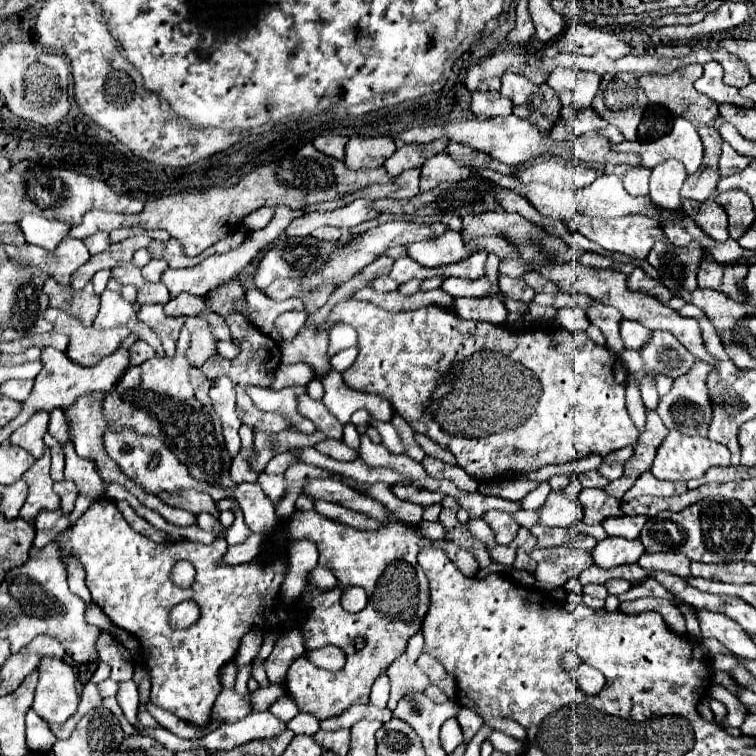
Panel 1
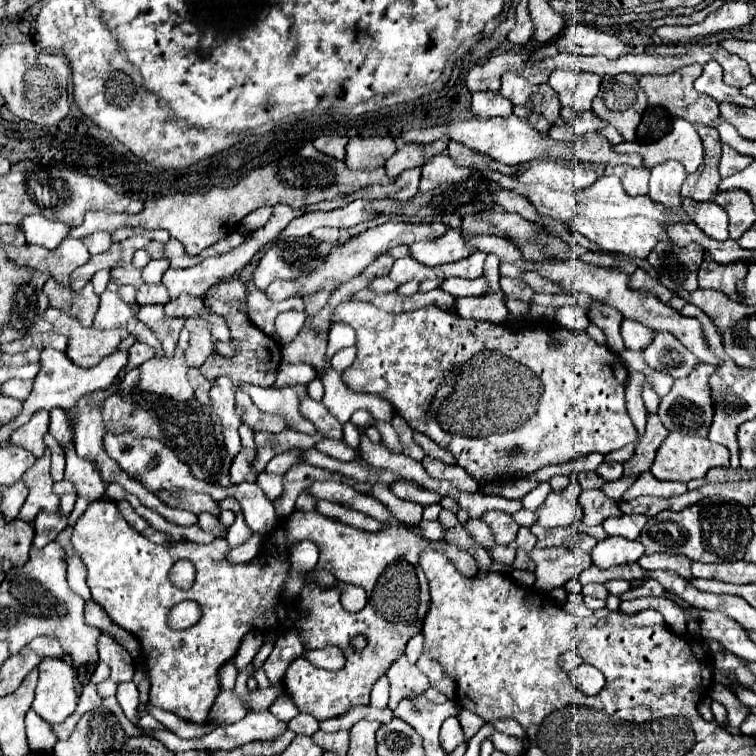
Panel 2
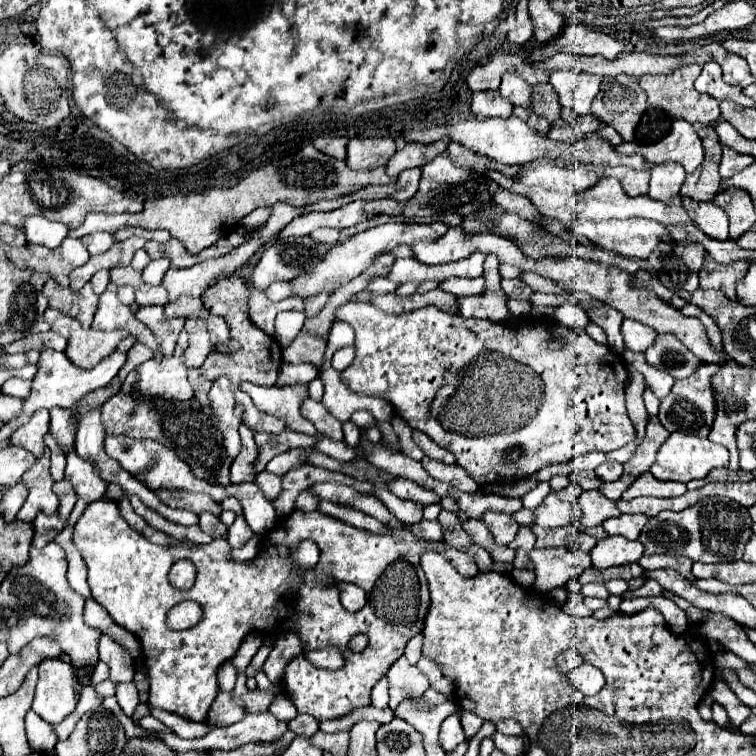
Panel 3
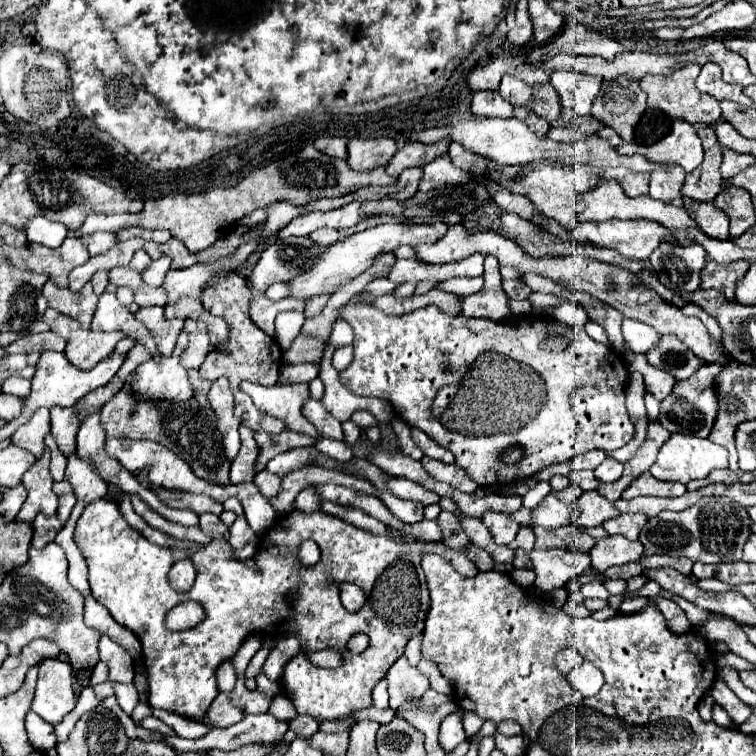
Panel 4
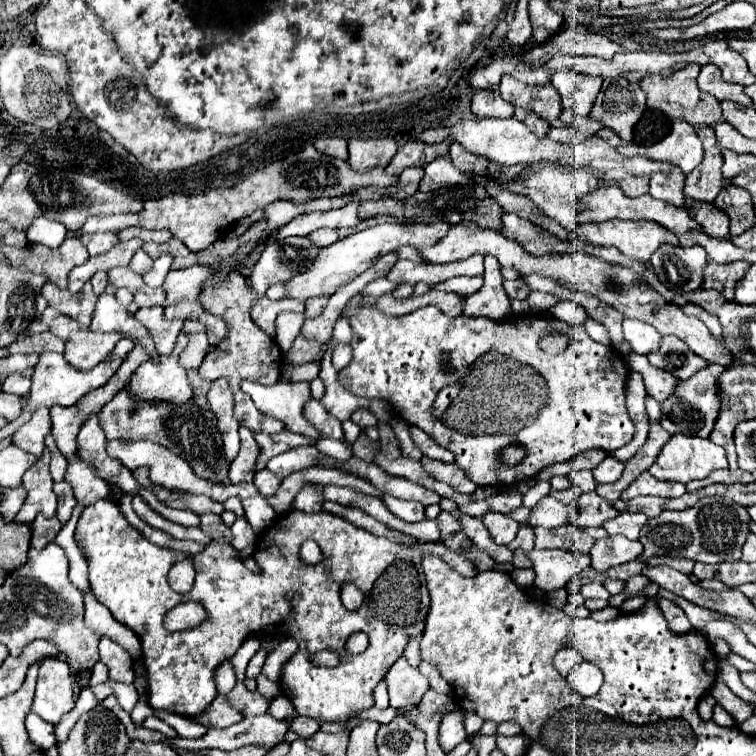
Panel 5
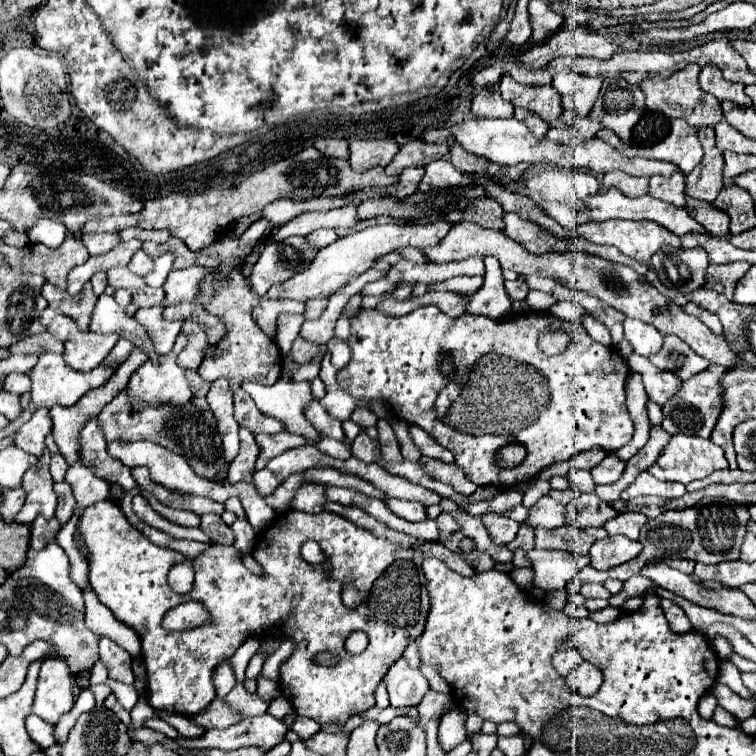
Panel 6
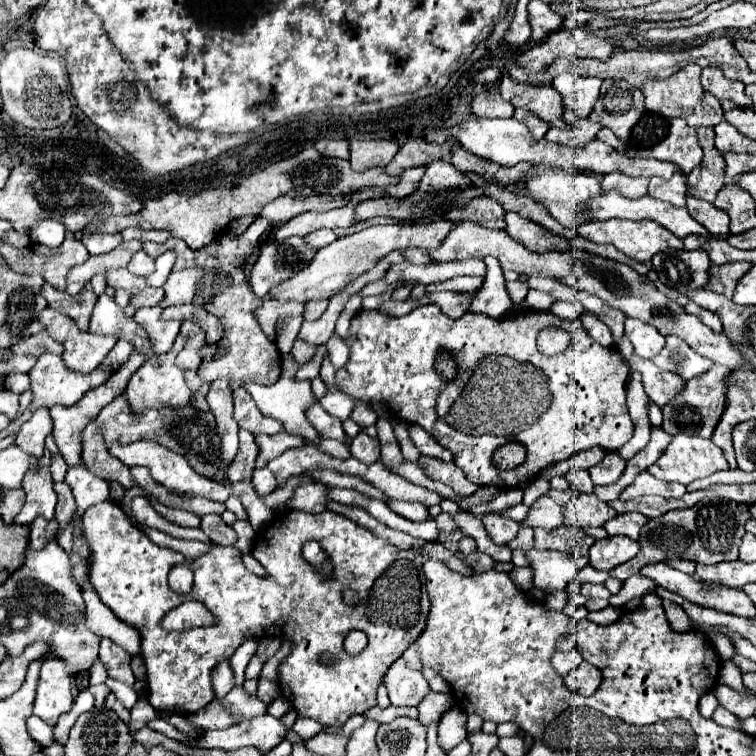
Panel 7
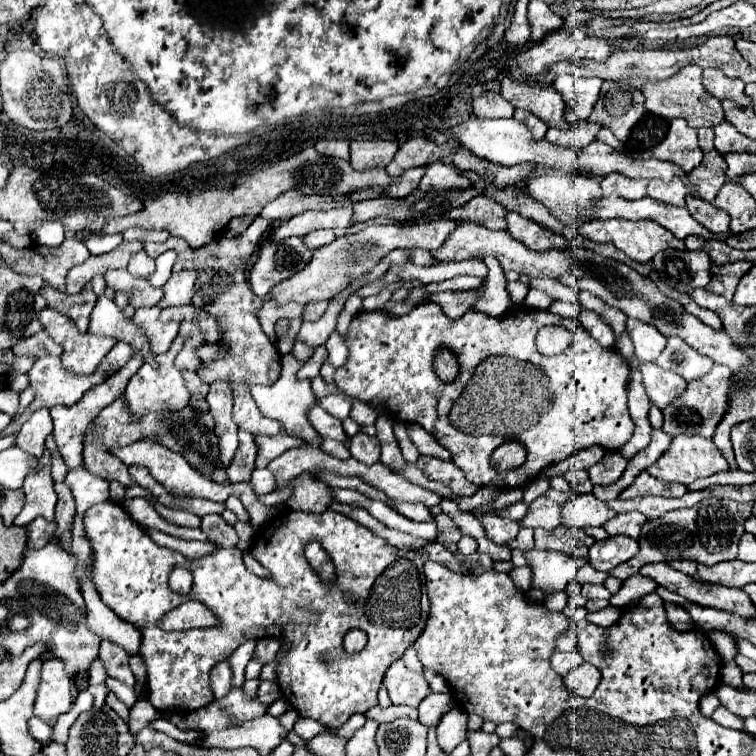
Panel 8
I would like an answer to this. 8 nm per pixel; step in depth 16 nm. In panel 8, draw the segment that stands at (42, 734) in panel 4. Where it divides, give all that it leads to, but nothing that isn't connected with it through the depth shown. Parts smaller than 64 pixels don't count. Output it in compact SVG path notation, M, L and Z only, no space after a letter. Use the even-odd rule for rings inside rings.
M36 716L34 718L30 718L30 734L36 738L36 740L40 740L42 744L50 744L50 732L52 732L52 728L48 726L48 724L44 724L42 720L38 720Z

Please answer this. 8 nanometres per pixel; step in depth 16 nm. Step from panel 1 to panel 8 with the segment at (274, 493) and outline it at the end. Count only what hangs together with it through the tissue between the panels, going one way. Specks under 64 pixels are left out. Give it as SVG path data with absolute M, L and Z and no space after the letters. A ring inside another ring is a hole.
M256 468L256 470L252 472L250 484L252 484L252 490L254 490L256 494L268 494L268 492L274 490L276 480L274 480L274 476L272 476L272 472L270 472L268 468L264 468L264 470L258 470L258 468Z

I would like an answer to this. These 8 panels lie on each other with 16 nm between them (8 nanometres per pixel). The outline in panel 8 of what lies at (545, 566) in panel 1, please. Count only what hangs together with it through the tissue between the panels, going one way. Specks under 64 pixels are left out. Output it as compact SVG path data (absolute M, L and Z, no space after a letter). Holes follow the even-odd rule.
M528 550L524 556L532 568L532 586L544 594L566 590L566 586L574 582L576 572L586 564L586 560L554 550Z

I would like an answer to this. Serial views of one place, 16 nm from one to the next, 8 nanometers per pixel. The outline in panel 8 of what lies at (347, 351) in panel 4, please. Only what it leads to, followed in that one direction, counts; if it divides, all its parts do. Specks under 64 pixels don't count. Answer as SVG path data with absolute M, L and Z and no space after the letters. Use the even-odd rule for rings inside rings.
M334 330L332 336L326 340L326 348L328 348L328 362L334 366L334 368L340 368L348 356L348 348L344 346L344 338Z

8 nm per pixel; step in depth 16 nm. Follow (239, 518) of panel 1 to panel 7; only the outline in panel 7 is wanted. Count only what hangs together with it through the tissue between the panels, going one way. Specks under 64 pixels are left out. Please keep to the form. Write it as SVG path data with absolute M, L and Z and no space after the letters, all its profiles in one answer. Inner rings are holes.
M238 520L232 528L234 528L236 534L238 534L238 542L236 542L234 546L242 553L248 553L255 538L255 532L252 526L250 526L248 522L240 522L240 520Z

